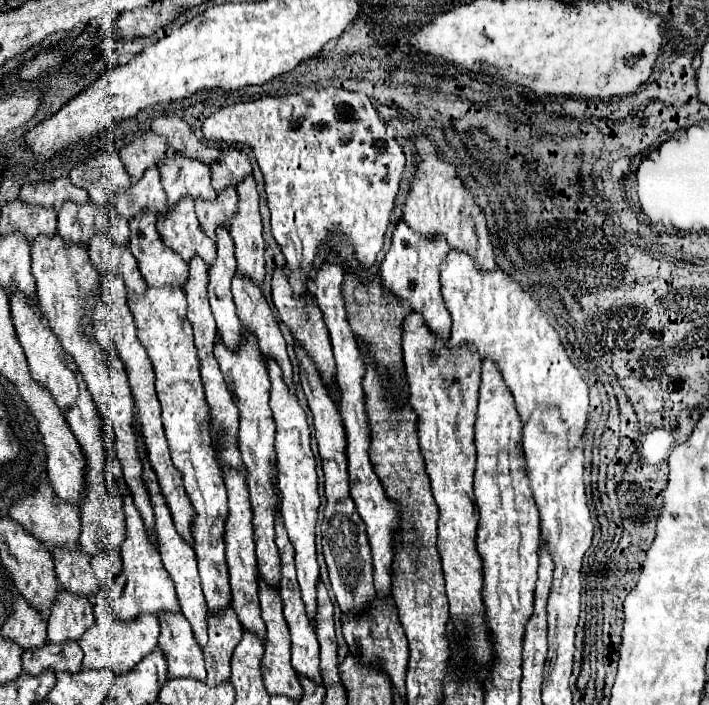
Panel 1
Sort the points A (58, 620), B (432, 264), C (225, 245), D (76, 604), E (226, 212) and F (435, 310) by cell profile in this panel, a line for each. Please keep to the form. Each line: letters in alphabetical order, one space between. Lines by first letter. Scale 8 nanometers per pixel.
A D
B F
C
E

